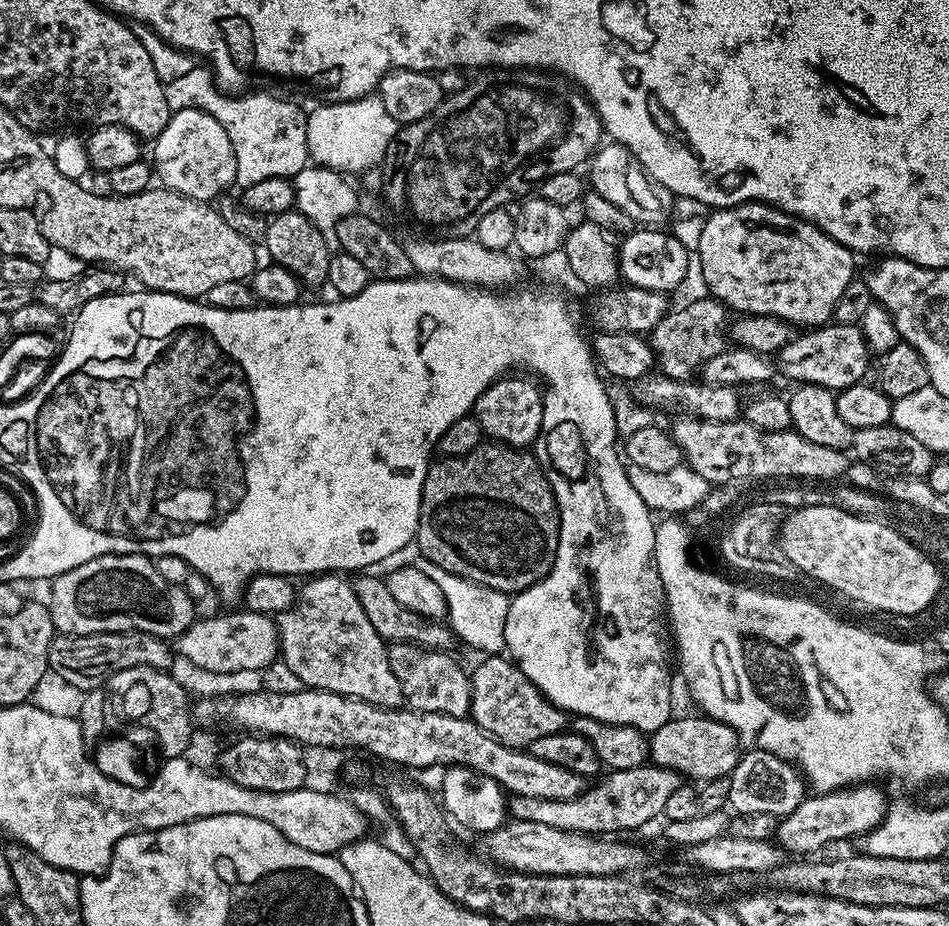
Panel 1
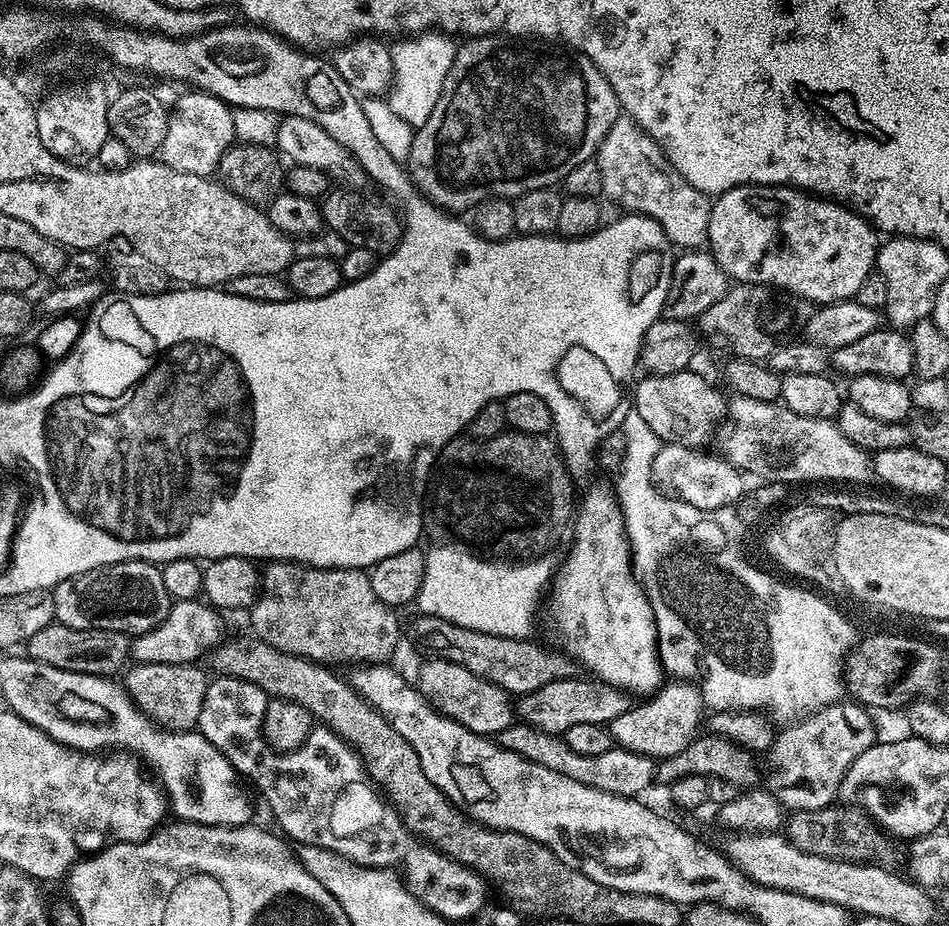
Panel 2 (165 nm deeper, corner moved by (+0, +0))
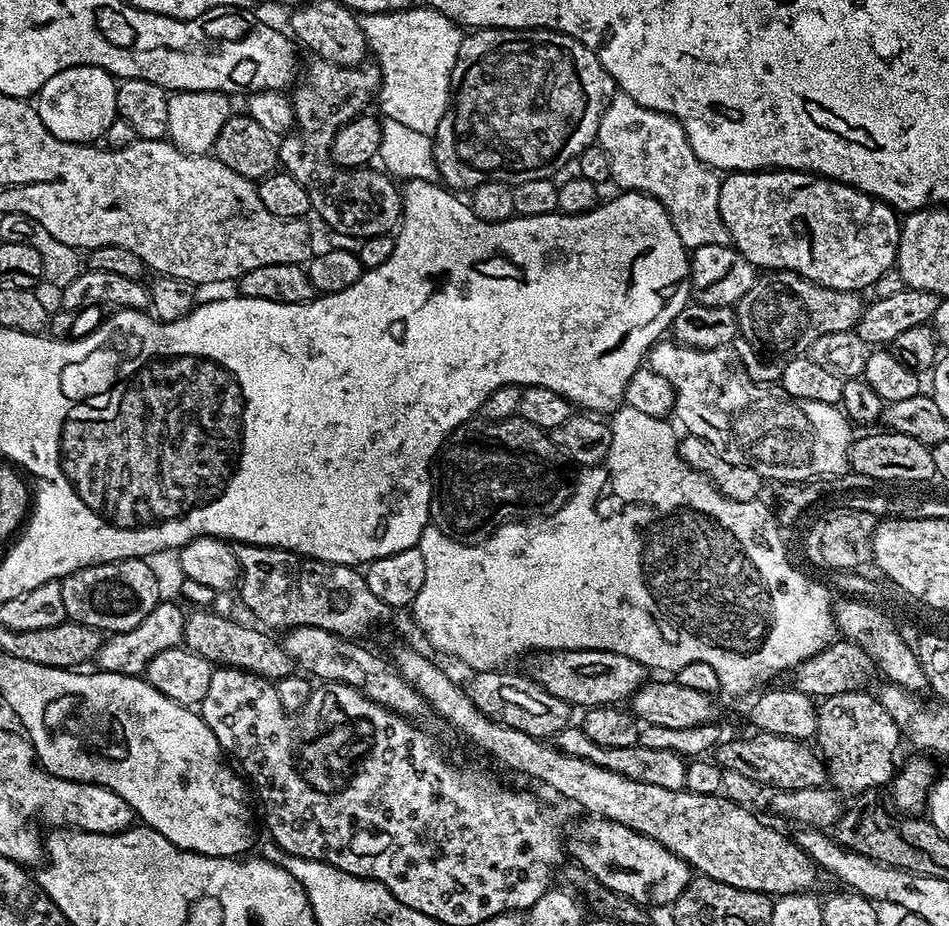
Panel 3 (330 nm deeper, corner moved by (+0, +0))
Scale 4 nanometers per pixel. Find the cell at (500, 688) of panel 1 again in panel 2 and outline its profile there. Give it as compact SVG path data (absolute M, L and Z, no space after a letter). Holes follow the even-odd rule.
M595 678L576 679L546 682L546 686L519 697L519 719L543 732L562 734L566 730L570 730L570 726L575 726L581 722L598 722L608 725L614 718L618 718L618 714L626 714L630 711L629 693L622 692L619 688Z

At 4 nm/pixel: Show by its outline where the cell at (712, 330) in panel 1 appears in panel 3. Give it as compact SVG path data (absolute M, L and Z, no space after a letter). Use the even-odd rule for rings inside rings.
M768 270L757 278L754 286L750 286L750 291L747 294L742 294L742 298L734 305L736 331L743 339L772 354L788 351L788 353L791 353L793 351L791 348L799 340L801 349L806 350L816 339L822 338L822 334L853 331L866 307L865 301L860 301L860 298L862 298L860 292L847 292L846 290L827 288L821 284L815 284L813 280L808 280L804 276L799 276L797 272Z

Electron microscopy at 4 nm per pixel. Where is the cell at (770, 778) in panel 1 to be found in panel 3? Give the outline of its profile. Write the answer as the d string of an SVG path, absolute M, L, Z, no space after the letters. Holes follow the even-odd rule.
M868 690L823 697L818 704L814 740L828 769L831 787L840 794L887 785L894 772L895 748L902 744L894 718Z

